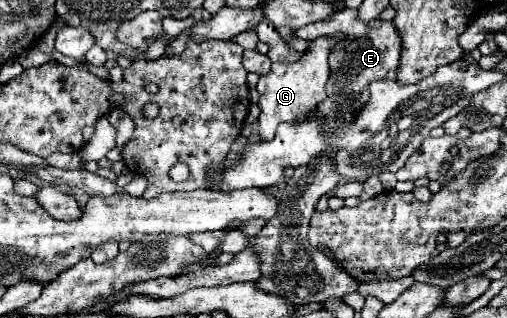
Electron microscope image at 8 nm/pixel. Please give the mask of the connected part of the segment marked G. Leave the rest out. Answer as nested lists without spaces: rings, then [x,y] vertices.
[[[318,39],[312,43],[312,47],[304,53],[304,57],[298,63],[272,65],[270,73],[260,77],[258,81],[258,93],[260,93],[260,117],[258,117],[258,135],[260,141],[272,141],[276,127],[280,123],[302,123],[324,99],[326,99],[326,81],[330,75],[328,69],[328,53],[334,47],[334,39]]]

